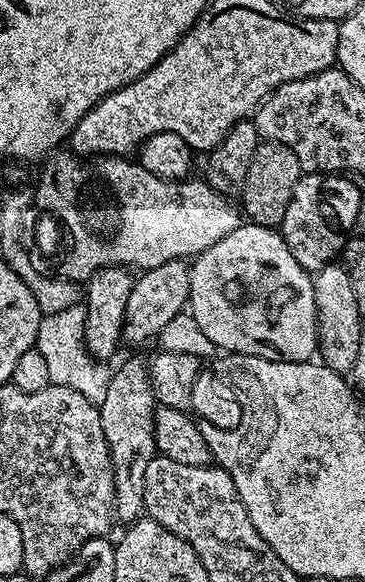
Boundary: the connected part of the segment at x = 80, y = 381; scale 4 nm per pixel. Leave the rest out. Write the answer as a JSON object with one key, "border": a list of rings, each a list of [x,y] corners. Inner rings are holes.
{"border":[[[79,303],[68,307],[65,311],[45,314],[37,332],[35,348],[47,361],[48,375],[51,384],[72,387],[96,406],[101,406],[105,400],[110,382],[111,368],[96,360],[87,351],[84,339],[84,325],[87,321],[85,304]]]}

